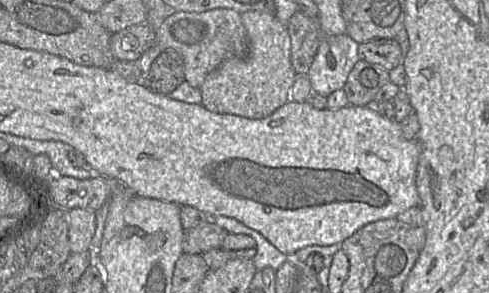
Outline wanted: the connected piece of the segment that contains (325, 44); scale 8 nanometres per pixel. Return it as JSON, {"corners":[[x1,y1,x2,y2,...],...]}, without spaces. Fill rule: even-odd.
{"corners":[[322,36,318,51,307,73,313,91,328,97,342,89,359,59,359,44,350,36]]}

